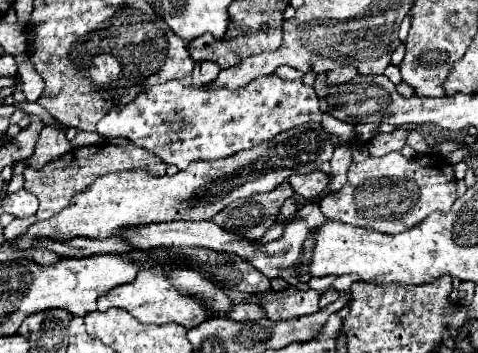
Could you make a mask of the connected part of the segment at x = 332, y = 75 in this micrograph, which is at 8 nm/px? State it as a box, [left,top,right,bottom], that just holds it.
[326,66,358,86]

